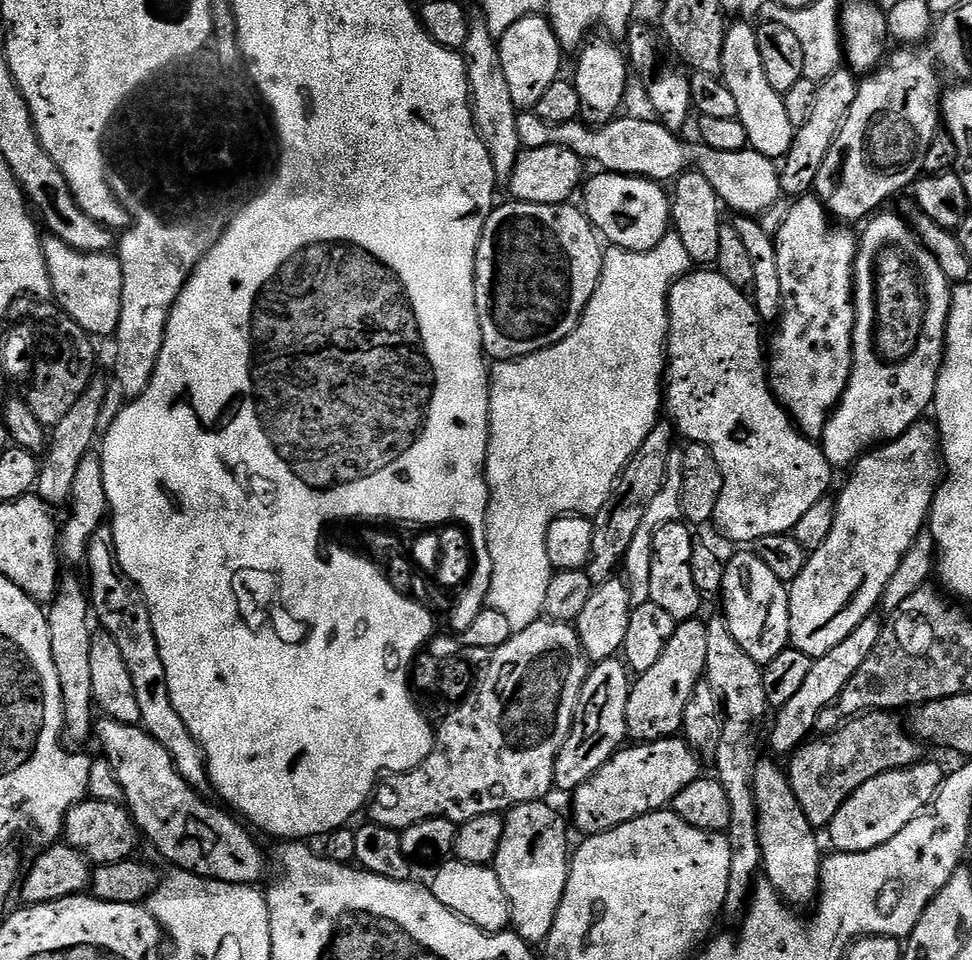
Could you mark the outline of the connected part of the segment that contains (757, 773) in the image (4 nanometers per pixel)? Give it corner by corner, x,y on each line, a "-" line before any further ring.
757,759
754,770
754,794
758,806
758,842
762,846
762,872
768,883
774,886
777,894
784,899
789,906
796,904
811,905
817,899
820,890
820,866
822,863
822,851
820,852
820,840
817,829
802,814
802,806
798,806
798,798
788,781
788,773
783,767
775,764
775,759

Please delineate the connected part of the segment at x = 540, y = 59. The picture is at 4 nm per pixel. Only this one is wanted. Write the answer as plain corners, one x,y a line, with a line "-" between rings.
547,15
527,16
514,22
514,26
506,30
506,34
499,36
498,43
502,54
502,71
506,73
506,82
510,85
510,94
517,109
535,109
538,98
542,98
548,87
554,86
554,82
561,79
560,67
563,66
566,56

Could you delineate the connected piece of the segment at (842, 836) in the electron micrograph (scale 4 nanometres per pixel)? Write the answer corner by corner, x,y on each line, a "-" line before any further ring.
921,762
866,782
841,806
828,825
826,835
832,839
831,847
838,852
865,852
890,842
902,826
932,803
945,775
945,769
938,765

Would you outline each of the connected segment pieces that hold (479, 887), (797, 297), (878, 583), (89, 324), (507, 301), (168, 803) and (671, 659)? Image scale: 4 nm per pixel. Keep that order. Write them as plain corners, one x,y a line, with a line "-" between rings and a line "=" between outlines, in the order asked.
449,858
439,865
432,876
430,887
434,898
446,906
455,916
478,926
484,932
503,932
512,923
510,906
502,882
498,882
495,867
483,864
474,866
455,858
=
809,194
799,197
791,205
784,225
774,236
778,254
778,278
782,278
784,302
780,306
780,319
775,325
776,337
772,340
772,348
770,344
770,383
784,411
813,442
823,437
824,428
844,397
852,373
852,335
856,325
854,269
858,236
848,228
851,227
833,223
824,203
=
917,422
913,424
896,440
889,440
887,444
881,444
875,450
861,456
854,465
856,473
849,478
848,485
841,490
840,496
835,497
836,513
834,514
834,526
830,530
830,538
826,538
826,542
822,542
822,546
818,551
809,555
808,564
802,570
802,574
798,574
798,578
791,581
788,588
790,634
792,635
790,644
791,647
802,650
802,654
813,658
824,656
830,650
834,650
834,646
838,646
838,642
842,642
842,638
846,638
846,634
850,634
850,630
854,630
854,626
858,626
863,620
869,619
875,613
872,611
878,608
878,605
883,601
886,586
890,582
890,578
894,578
894,572
898,570
904,555
910,550
912,543
920,537
920,533
925,531
932,511
932,499
936,496
936,489
939,488
942,479
942,449
937,425
932,422
929,422
929,424
924,423
=
45,235
42,240
46,270
50,274
52,296
60,303
59,311
69,316
93,338
115,337
122,318
124,271
119,259
108,252
83,252
66,246
57,236
=
507,203
493,207
476,247
478,322
484,351
496,362
520,360
569,336
598,286
604,261
601,237
579,207
=
104,718
95,725
94,736
104,747
103,755
120,783
123,803
131,812
136,827
172,866
227,884
256,886
261,883
264,852
256,845
253,833
223,807
207,804
204,801
207,799
178,774
168,751
149,732
135,724
=
700,618
679,621
658,662
635,677
626,702
626,726
633,741
666,740
683,729
690,694
706,676
707,629
707,623

